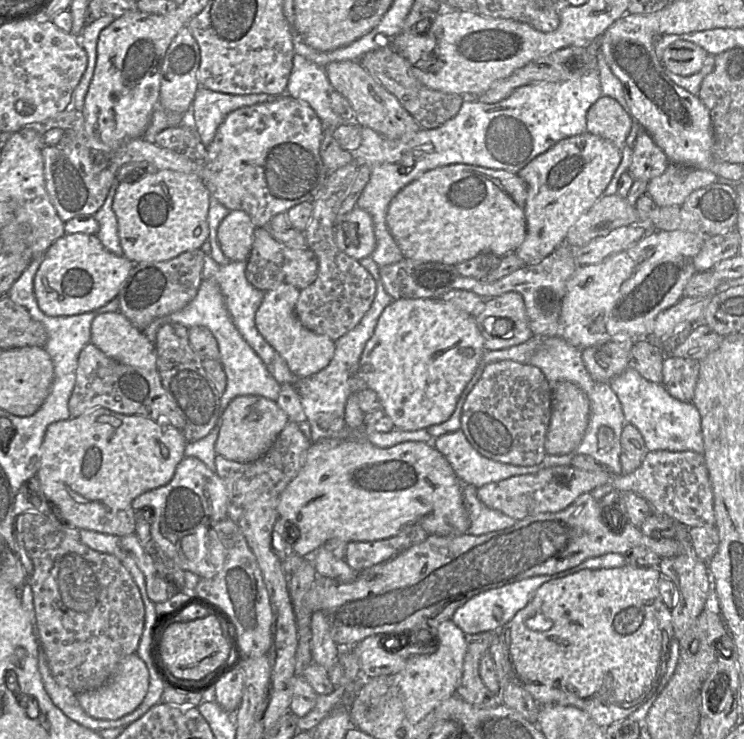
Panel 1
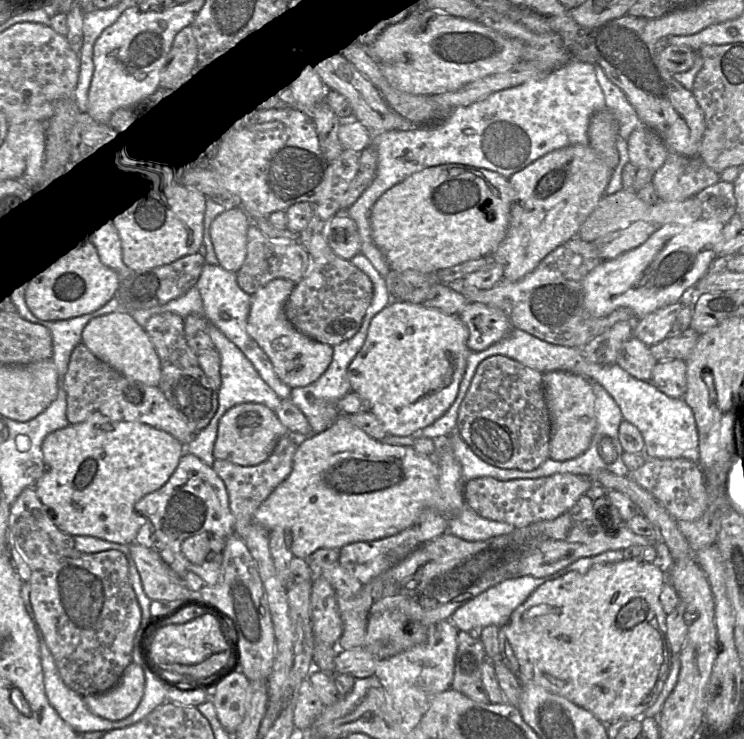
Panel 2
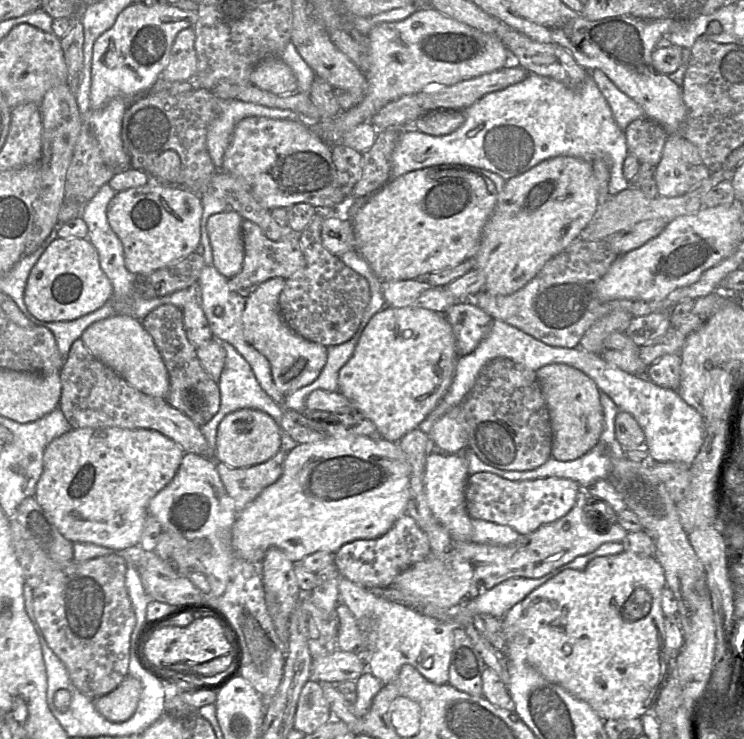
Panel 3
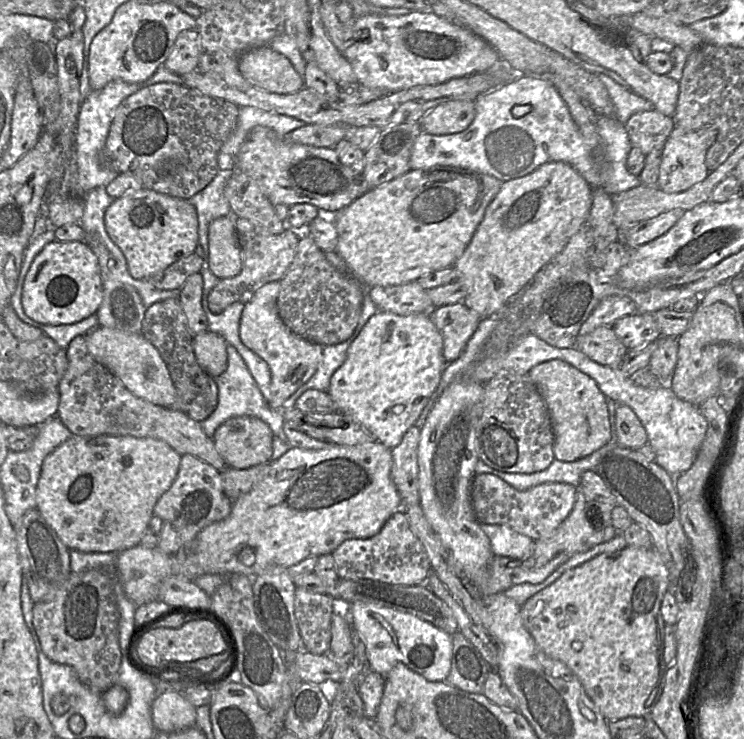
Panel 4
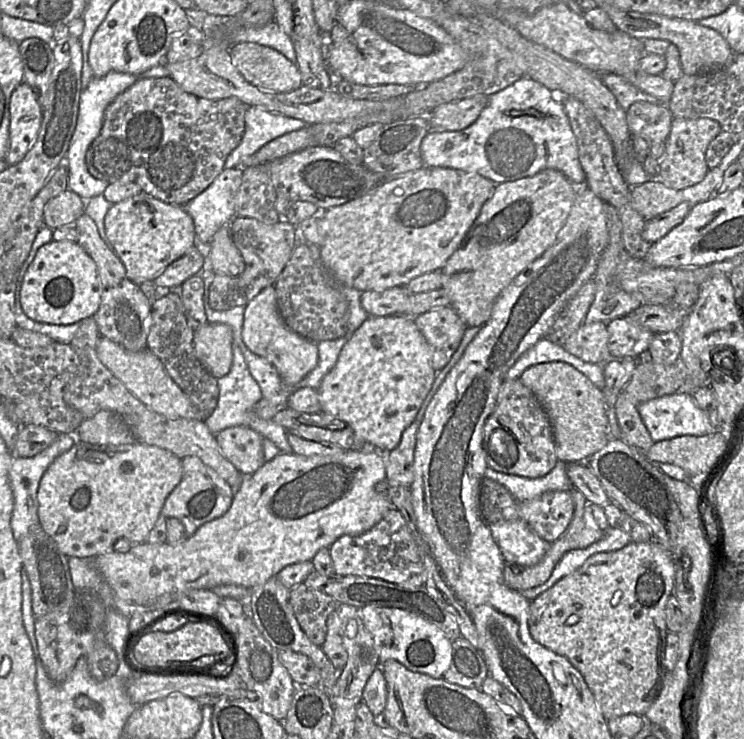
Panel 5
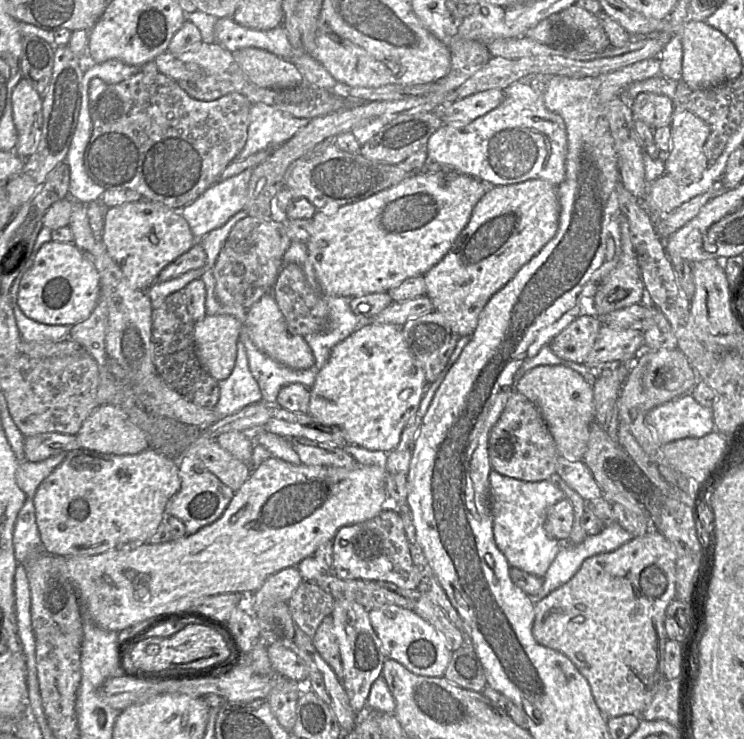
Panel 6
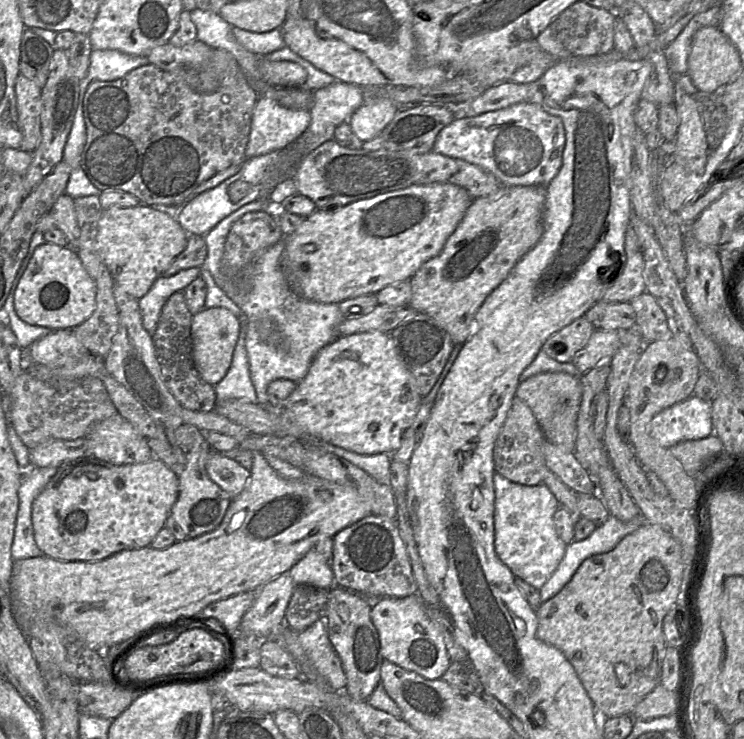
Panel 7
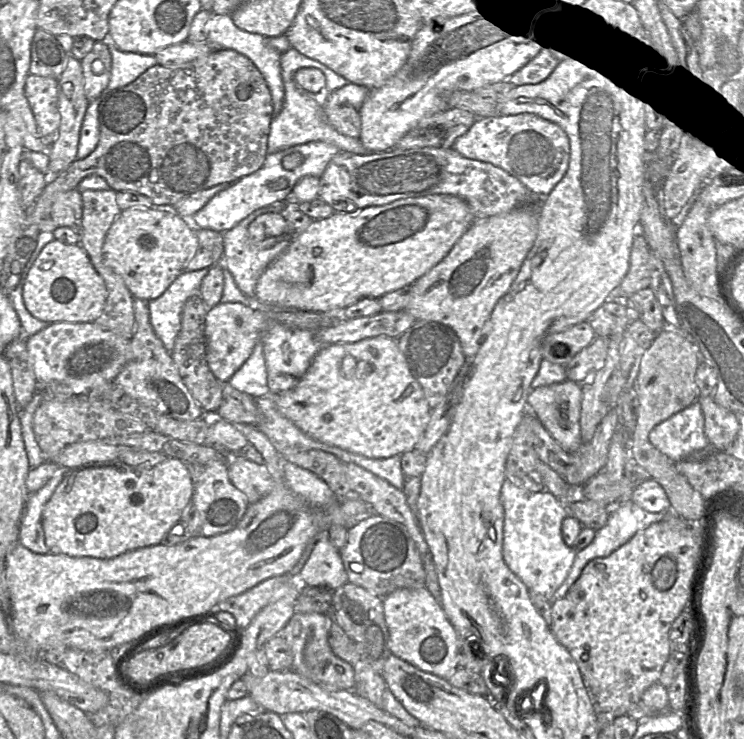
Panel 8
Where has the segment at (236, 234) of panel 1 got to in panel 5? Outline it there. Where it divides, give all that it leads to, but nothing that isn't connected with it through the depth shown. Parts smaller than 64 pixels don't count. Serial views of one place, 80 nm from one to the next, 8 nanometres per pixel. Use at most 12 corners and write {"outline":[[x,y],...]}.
{"outline":[[229,225],[214,233],[209,258],[214,274],[236,277],[245,263]]}

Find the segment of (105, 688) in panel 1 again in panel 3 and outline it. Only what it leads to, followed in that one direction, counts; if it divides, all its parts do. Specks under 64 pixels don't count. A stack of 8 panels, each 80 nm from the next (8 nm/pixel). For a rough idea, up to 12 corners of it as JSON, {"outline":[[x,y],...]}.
{"outline":[[127,675],[110,693],[92,698],[115,723],[135,713],[141,682]]}

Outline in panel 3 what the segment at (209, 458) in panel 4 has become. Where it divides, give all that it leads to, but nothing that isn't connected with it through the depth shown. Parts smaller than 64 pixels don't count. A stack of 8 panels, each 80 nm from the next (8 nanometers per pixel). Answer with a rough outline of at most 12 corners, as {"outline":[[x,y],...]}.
{"outline":[[81,338],[60,370],[71,428],[156,430],[209,457],[201,428],[96,359]]}

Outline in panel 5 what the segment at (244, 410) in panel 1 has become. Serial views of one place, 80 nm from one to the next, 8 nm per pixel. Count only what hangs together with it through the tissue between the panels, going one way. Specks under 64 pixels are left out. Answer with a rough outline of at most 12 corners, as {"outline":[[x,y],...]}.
{"outline":[[247,426],[216,434],[223,455],[243,475],[266,462],[264,437]]}

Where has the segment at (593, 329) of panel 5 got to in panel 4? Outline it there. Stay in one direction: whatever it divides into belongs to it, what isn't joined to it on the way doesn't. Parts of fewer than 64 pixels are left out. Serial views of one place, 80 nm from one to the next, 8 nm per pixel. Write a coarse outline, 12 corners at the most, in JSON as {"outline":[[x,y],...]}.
{"outline":[[612,326],[578,335],[574,347],[618,368],[628,352]]}

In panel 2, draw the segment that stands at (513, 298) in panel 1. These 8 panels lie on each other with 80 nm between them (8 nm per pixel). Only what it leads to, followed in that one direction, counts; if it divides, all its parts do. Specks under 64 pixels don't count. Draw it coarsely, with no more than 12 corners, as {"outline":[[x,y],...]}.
{"outline":[[469,303],[459,317],[472,352],[514,328],[503,310]]}

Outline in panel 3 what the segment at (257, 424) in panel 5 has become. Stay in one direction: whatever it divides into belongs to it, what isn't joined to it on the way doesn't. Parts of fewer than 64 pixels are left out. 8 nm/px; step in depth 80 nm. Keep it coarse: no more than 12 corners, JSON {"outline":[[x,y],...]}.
{"outline":[[227,343],[218,381],[220,408],[201,426],[215,458],[217,429],[242,408],[269,414],[281,427],[283,407],[260,386],[250,365]]}

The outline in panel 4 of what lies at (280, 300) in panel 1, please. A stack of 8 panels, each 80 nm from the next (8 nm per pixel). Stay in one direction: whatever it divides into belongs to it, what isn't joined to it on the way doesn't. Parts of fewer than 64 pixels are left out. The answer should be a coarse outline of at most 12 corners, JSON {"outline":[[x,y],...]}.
{"outline":[[280,281],[244,304],[239,337],[269,366],[282,405],[315,374],[323,347],[277,311]]}

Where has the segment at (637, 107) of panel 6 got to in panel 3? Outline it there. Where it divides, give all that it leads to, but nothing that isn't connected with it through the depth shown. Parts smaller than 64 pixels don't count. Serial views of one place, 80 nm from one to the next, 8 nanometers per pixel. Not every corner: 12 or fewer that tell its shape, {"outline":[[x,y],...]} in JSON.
{"outline":[[645,116],[625,134],[629,154],[658,166],[669,136]]}

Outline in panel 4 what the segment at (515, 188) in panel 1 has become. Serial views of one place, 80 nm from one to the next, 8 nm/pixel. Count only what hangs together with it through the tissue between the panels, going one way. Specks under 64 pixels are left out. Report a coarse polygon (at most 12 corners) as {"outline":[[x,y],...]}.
{"outline":[[410,170],[336,214],[360,284],[454,266],[504,182]]}

